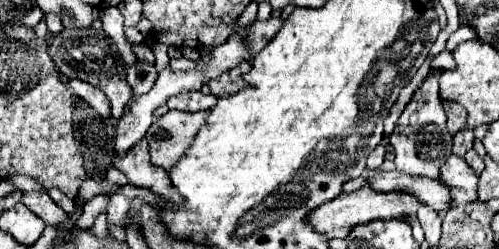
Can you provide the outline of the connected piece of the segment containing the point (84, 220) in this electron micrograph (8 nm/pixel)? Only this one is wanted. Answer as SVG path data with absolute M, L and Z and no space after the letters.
M105 193L95 195L91 201L87 201L87 203L85 203L83 215L79 215L79 221L77 221L75 225L77 225L77 227L91 227L91 225L93 225L93 221L95 221L95 217L97 217L97 215L101 215L101 213L105 213L107 203L109 203L109 197L107 197Z

